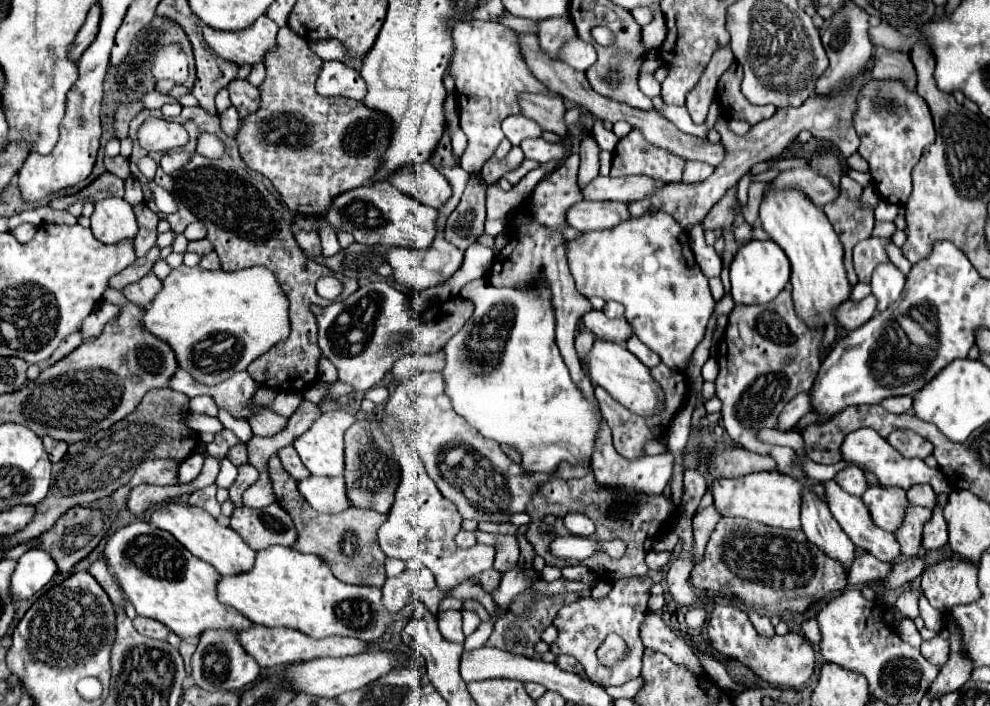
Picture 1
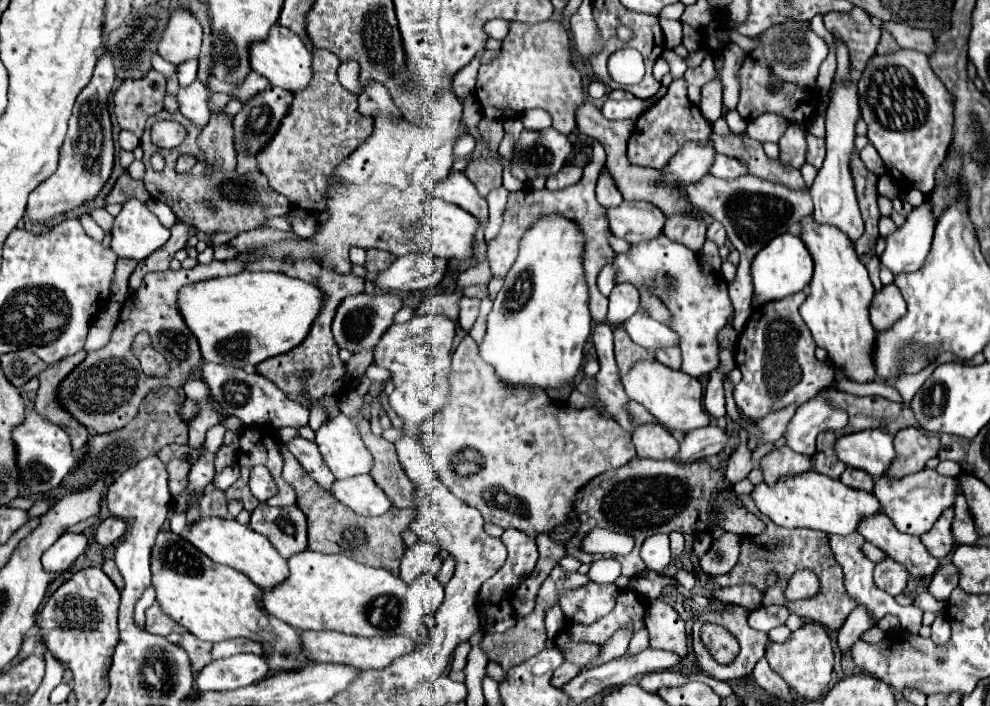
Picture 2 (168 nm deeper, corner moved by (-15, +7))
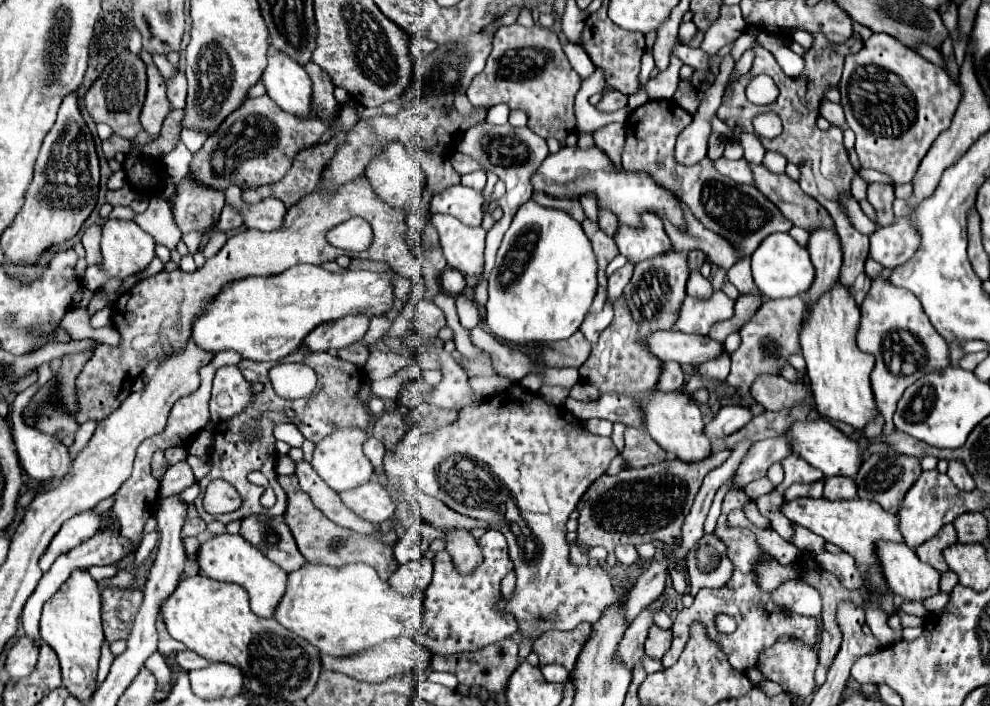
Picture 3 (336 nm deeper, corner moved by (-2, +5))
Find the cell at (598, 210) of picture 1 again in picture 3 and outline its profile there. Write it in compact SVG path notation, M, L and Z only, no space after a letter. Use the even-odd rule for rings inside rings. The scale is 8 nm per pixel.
M643 216L643 228L619 224L615 232L615 244L619 252L633 264L671 248L671 242L663 230L663 222L657 216Z

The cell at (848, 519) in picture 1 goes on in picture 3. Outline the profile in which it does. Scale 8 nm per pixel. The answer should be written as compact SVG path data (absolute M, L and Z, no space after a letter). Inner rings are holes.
M879 542L875 550L891 592L905 600L923 600L939 592L939 572L921 562L905 542Z

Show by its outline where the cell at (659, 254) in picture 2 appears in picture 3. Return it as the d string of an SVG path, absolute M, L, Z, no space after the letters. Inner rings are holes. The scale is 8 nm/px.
M721 290L713 292L705 300L685 296L675 328L681 332L687 332L687 334L705 336L715 322L733 318L733 306L735 306L735 300L725 296Z

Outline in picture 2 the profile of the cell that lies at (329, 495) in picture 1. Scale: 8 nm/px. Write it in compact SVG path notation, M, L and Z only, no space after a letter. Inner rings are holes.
M368 474L336 480L332 492L338 502L346 504L348 508L362 516L382 516L394 508L384 490Z

